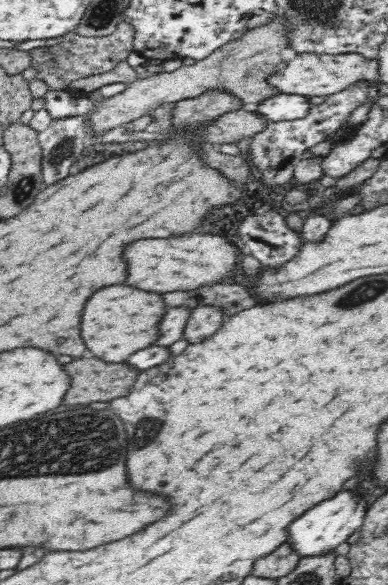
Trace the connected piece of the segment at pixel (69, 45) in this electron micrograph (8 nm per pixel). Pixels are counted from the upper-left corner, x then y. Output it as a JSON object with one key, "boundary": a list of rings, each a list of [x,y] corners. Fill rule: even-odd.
{"boundary":[[[127,22],[119,23],[116,30],[105,37],[81,37],[74,31],[72,32],[72,34],[67,34],[66,40],[60,44],[29,51],[32,57],[31,66],[38,69],[37,78],[47,83],[51,90],[65,90],[75,79],[109,71],[117,63],[127,61],[129,55],[134,52],[135,28]]]}

